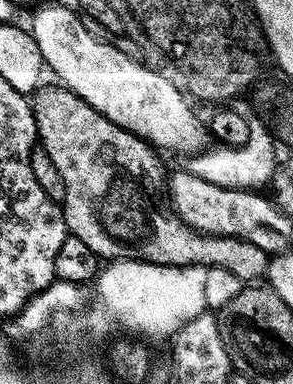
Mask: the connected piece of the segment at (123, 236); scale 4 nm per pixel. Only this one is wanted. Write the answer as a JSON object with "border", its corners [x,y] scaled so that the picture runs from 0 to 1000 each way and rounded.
{"border":[[[147,224],[116,242],[113,258],[106,260],[106,292],[119,299],[119,352],[130,372],[154,391],[154,401],[167,401],[167,414],[181,422],[181,432],[195,432],[195,445],[208,451],[208,464],[222,474],[222,516],[208,539],[215,565],[229,581],[229,602],[239,612],[276,620],[276,630],[297,633],[304,651],[317,651],[317,661],[331,661],[341,680],[352,682],[488,677],[498,688],[580,688],[590,698],[638,698],[652,688],[717,693],[751,698],[754,703],[782,703],[782,714],[809,714],[809,724],[833,734],[884,734],[908,721],[918,664],[904,651],[891,651],[887,641],[870,641],[857,628],[836,628],[823,617],[706,612],[696,604],[679,604],[672,596],[638,586],[611,560],[601,560],[573,539],[563,529],[560,503],[556,510],[543,503],[543,479],[529,471],[556,448],[556,427],[543,419],[546,398],[519,378],[505,375],[498,365],[485,365],[474,354],[461,354],[440,339],[427,339],[413,328],[372,318],[372,307],[358,307],[331,286],[317,286],[317,276],[304,276],[263,245],[239,240],[232,229],[212,224],[184,227],[157,229],[157,224]]]}

